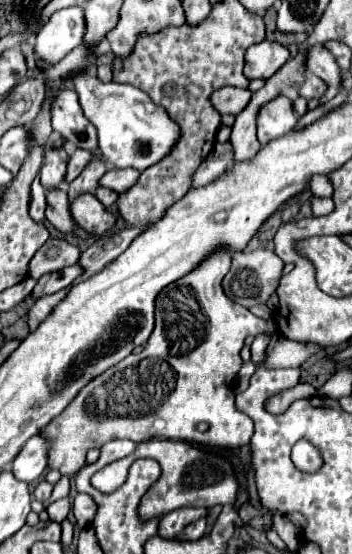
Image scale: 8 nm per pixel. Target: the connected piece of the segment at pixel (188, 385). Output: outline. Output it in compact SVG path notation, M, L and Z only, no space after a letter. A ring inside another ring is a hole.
M221 250L201 262L199 268L189 272L185 278L169 284L161 290L155 302L155 330L151 332L147 344L139 354L129 354L119 364L111 366L107 372L91 380L75 400L55 418L43 434L51 438L49 468L59 470L63 476L73 476L85 466L85 454L91 448L101 448L109 440L127 438L133 442L145 442L159 438L159 418L161 418L161 438L189 440L201 446L221 446L239 448L249 444L253 422L245 412L235 408L235 378L243 364L239 352L247 336L257 336L259 332L275 334L277 328L269 320L253 316L247 308L229 300L221 288L223 276L231 268L231 254ZM207 422L209 430L199 432L197 424Z

